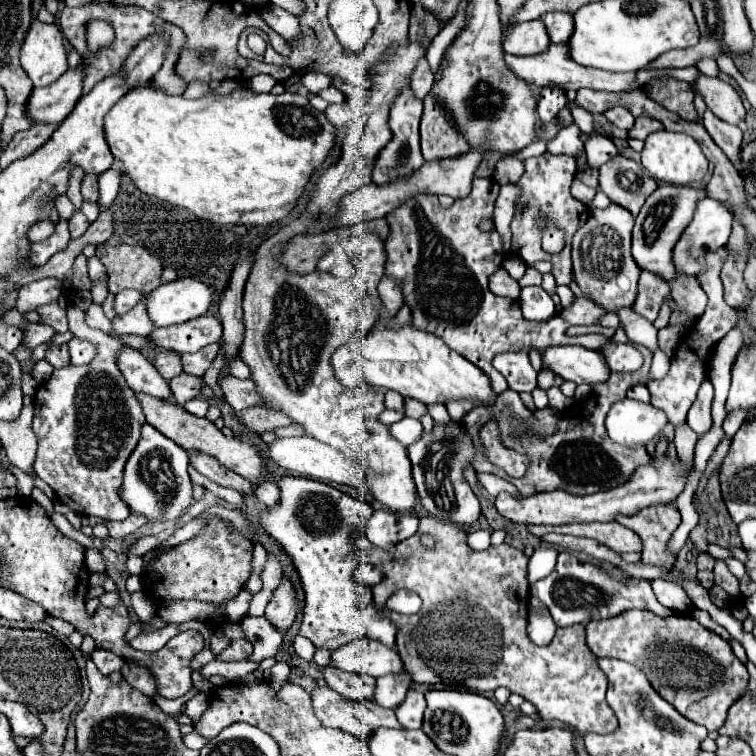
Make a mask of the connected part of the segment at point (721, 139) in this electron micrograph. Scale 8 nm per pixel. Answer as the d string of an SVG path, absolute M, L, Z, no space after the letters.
M710 110L704 114L704 128L712 136L712 140L720 146L720 150L732 160L732 164L740 170L740 144L742 144L742 130L734 124L722 122Z

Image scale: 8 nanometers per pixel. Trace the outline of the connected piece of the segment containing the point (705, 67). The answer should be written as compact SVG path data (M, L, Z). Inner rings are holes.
M702 58L696 67L701 73L706 76L718 76L719 69L715 60L712 60L710 58Z

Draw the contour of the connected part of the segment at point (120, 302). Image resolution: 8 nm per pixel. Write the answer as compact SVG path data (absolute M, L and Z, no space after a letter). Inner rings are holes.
M122 290L120 294L116 294L114 310L116 310L116 314L126 314L126 312L132 310L140 300L142 300L142 292L138 292L138 290Z

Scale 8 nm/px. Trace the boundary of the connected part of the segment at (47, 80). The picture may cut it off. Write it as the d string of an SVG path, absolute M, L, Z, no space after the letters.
M34 20L22 44L20 60L34 86L48 86L56 82L68 70L64 36L60 28L56 24Z

